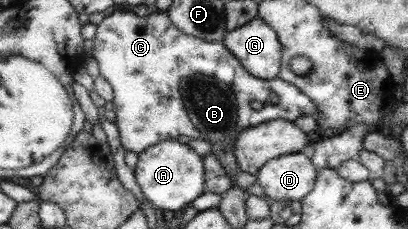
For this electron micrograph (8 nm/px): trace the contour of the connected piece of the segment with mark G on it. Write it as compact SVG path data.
M255 16L239 28L227 31L221 41L253 76L271 80L279 75L283 48L276 31L260 18Z

